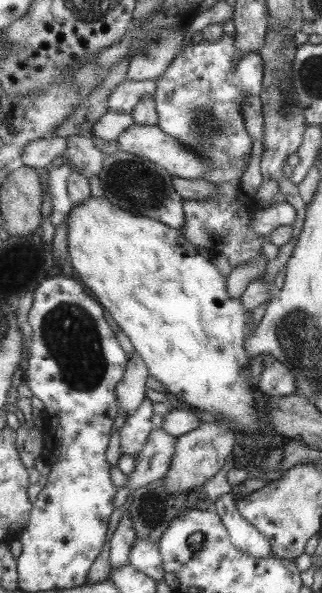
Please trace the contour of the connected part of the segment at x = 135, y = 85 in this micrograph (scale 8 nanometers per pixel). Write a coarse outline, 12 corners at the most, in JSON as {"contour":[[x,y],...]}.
{"contour":[[123,80],[106,99],[106,111],[130,114],[153,80]]}

